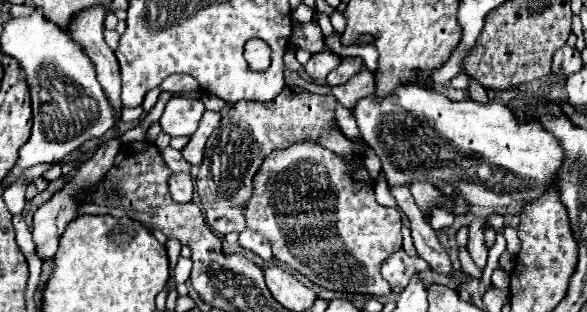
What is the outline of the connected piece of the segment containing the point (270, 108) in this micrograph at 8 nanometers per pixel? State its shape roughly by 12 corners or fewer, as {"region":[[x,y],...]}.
{"region":[[286,87],[238,101],[208,137],[196,177],[218,235],[246,229],[242,205],[264,157],[316,141],[358,153],[330,129],[334,95]]}

